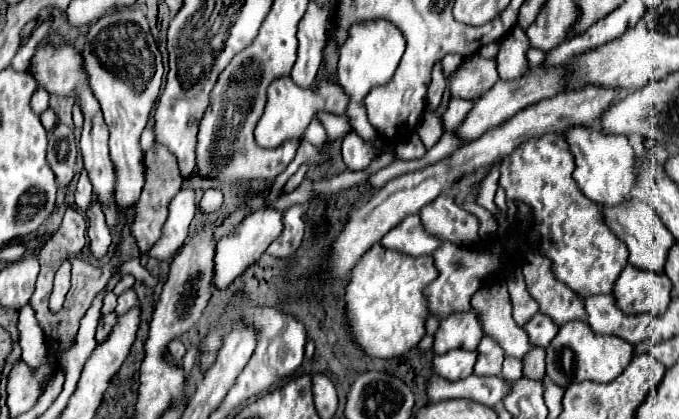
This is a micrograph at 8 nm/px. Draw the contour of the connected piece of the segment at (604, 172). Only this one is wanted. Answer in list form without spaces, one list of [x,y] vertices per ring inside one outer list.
[[[585,126],[569,128],[565,132],[571,152],[575,156],[573,178],[579,190],[599,206],[621,206],[633,196],[631,190],[637,184],[637,156],[625,136],[603,134],[601,130],[591,130]]]

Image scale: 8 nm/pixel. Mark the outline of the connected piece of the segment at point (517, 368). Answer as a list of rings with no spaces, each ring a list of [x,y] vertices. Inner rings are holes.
[[[505,356],[505,362],[503,362],[503,378],[505,380],[519,380],[521,378],[521,360],[519,358],[513,358],[513,356]]]

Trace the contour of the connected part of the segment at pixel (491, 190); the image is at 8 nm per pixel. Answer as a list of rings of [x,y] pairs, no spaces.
[[[493,166],[493,168],[487,172],[487,176],[479,182],[479,196],[475,198],[479,206],[491,210],[493,214],[499,212],[497,206],[495,206],[495,202],[493,202],[495,190],[497,190],[497,180],[499,180],[499,166]]]

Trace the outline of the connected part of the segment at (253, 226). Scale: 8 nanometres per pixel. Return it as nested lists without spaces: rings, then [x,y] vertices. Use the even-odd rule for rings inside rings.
[[[271,208],[247,214],[239,226],[235,226],[229,234],[225,234],[217,240],[215,268],[213,268],[213,286],[215,288],[219,288],[219,290],[227,288],[239,276],[239,272],[247,270],[253,262],[257,262],[261,258],[261,254],[267,250],[267,246],[281,234],[281,230],[283,230],[281,218],[283,218],[281,212],[271,210]]]

